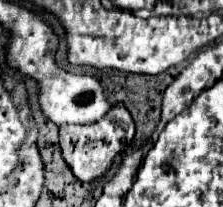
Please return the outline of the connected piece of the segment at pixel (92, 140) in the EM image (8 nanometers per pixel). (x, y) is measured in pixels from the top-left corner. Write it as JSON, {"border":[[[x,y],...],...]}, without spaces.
{"border":[[[117,104],[109,110],[109,114],[103,120],[99,120],[99,124],[61,126],[59,144],[63,150],[63,158],[69,164],[75,178],[79,178],[81,182],[93,182],[107,174],[115,156],[133,140],[133,134],[135,134],[135,124],[133,124],[131,114],[127,112],[123,104]]]}

